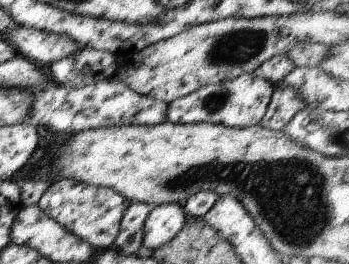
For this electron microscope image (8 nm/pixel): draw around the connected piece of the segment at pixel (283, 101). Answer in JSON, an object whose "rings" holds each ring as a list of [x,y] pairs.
{"rings":[[[289,86],[285,88],[277,88],[272,93],[271,101],[267,108],[265,116],[261,120],[261,126],[267,130],[284,130],[289,120],[299,112],[306,108],[305,100],[301,98],[301,94]]]}

